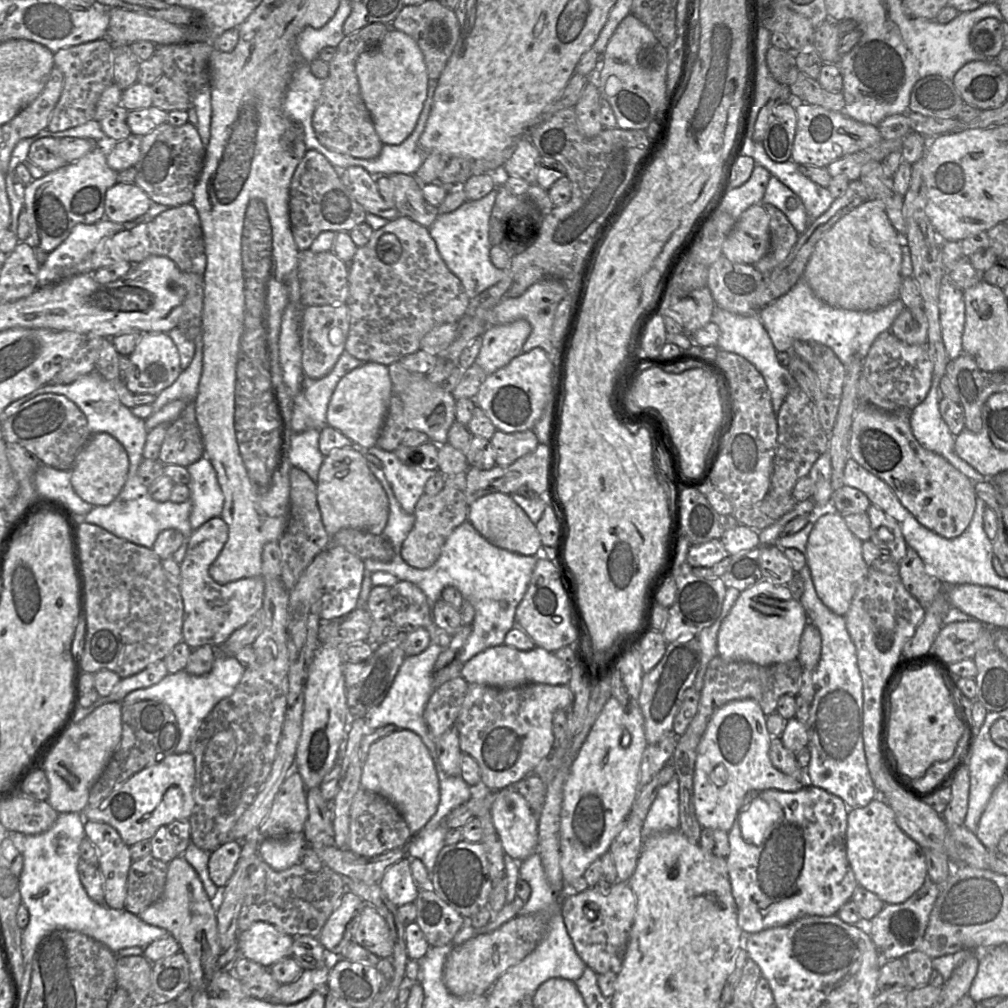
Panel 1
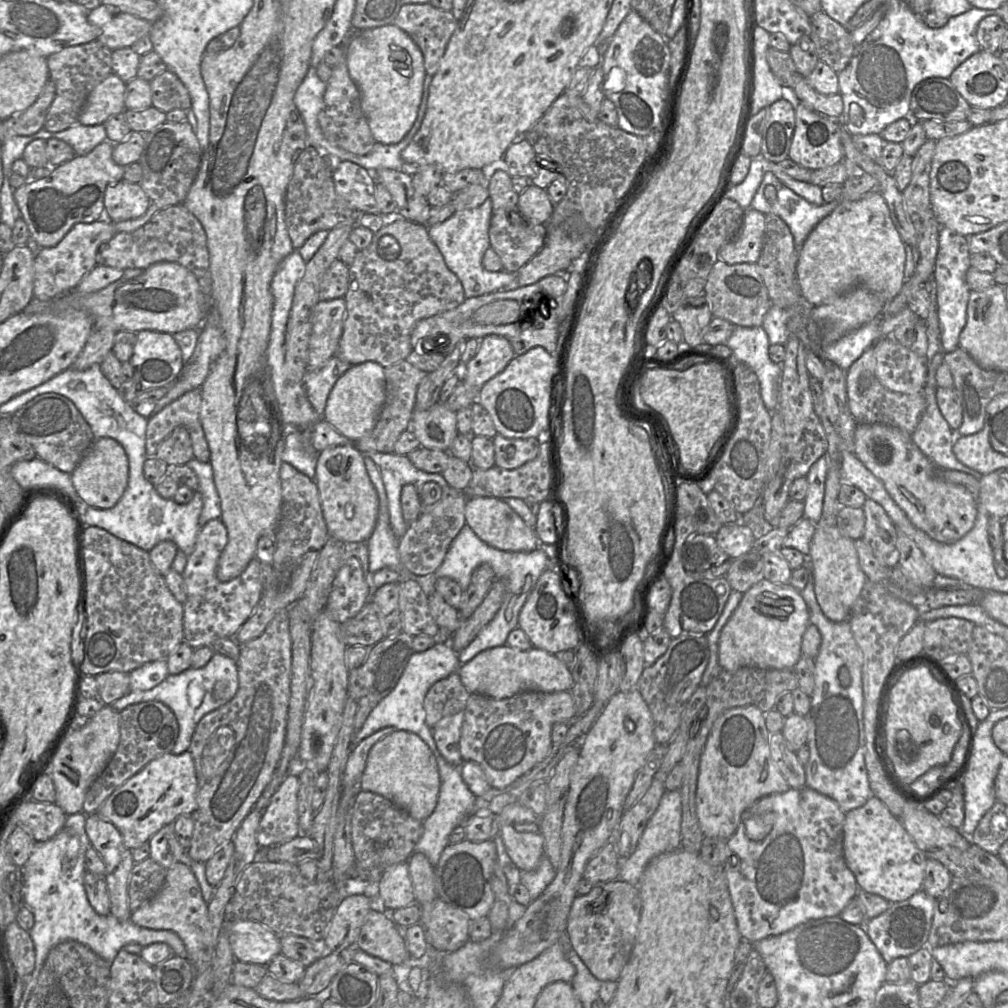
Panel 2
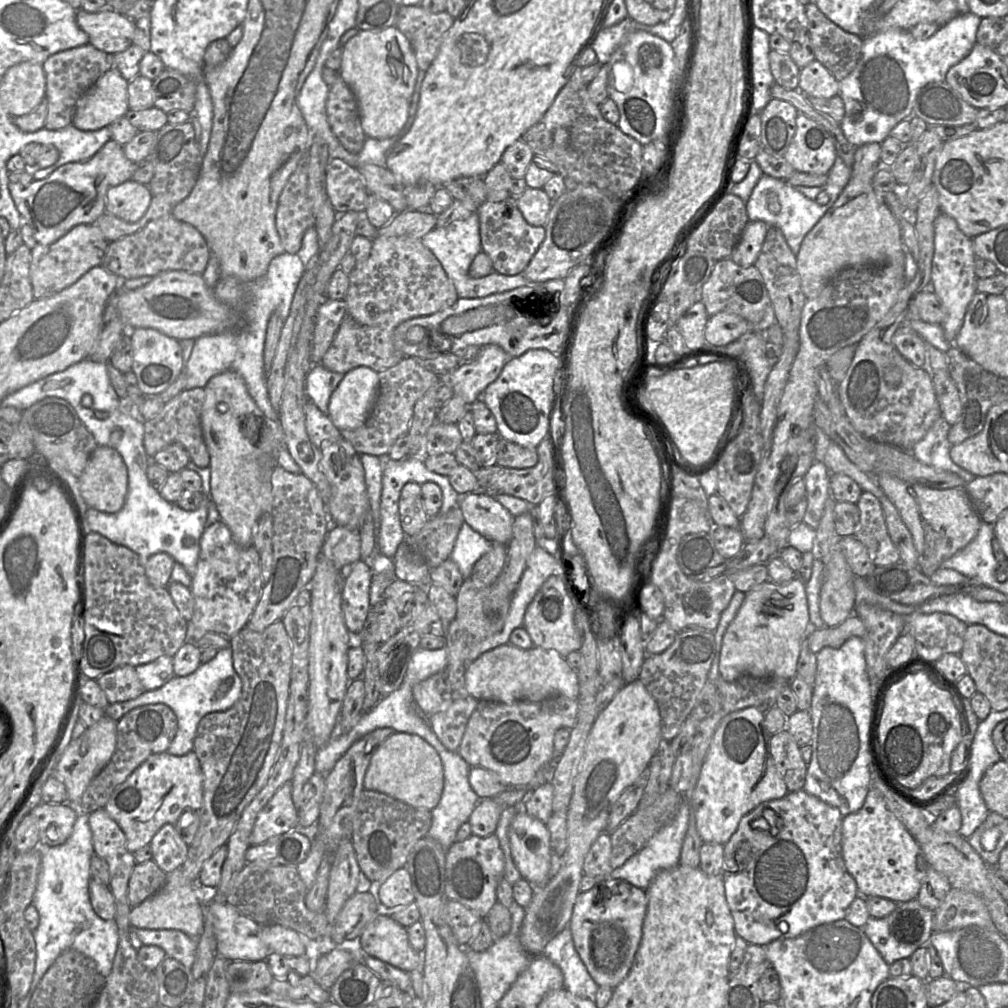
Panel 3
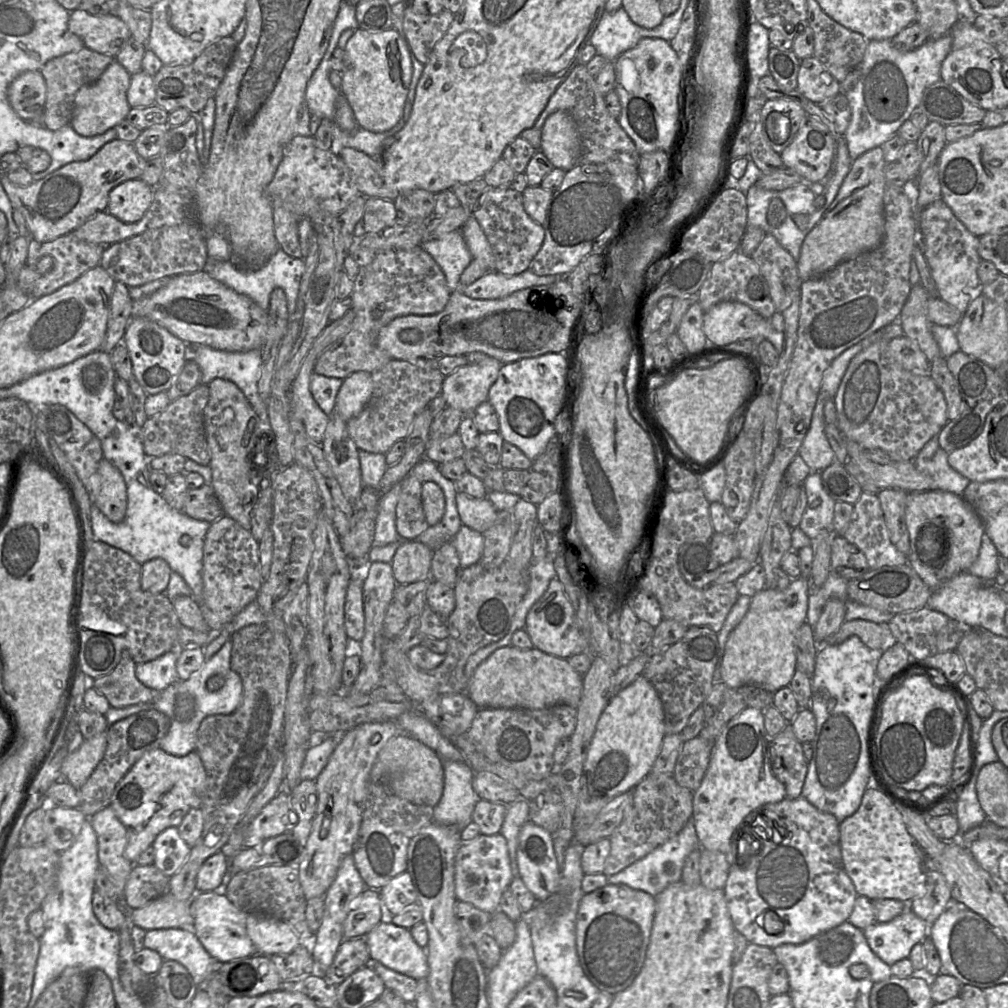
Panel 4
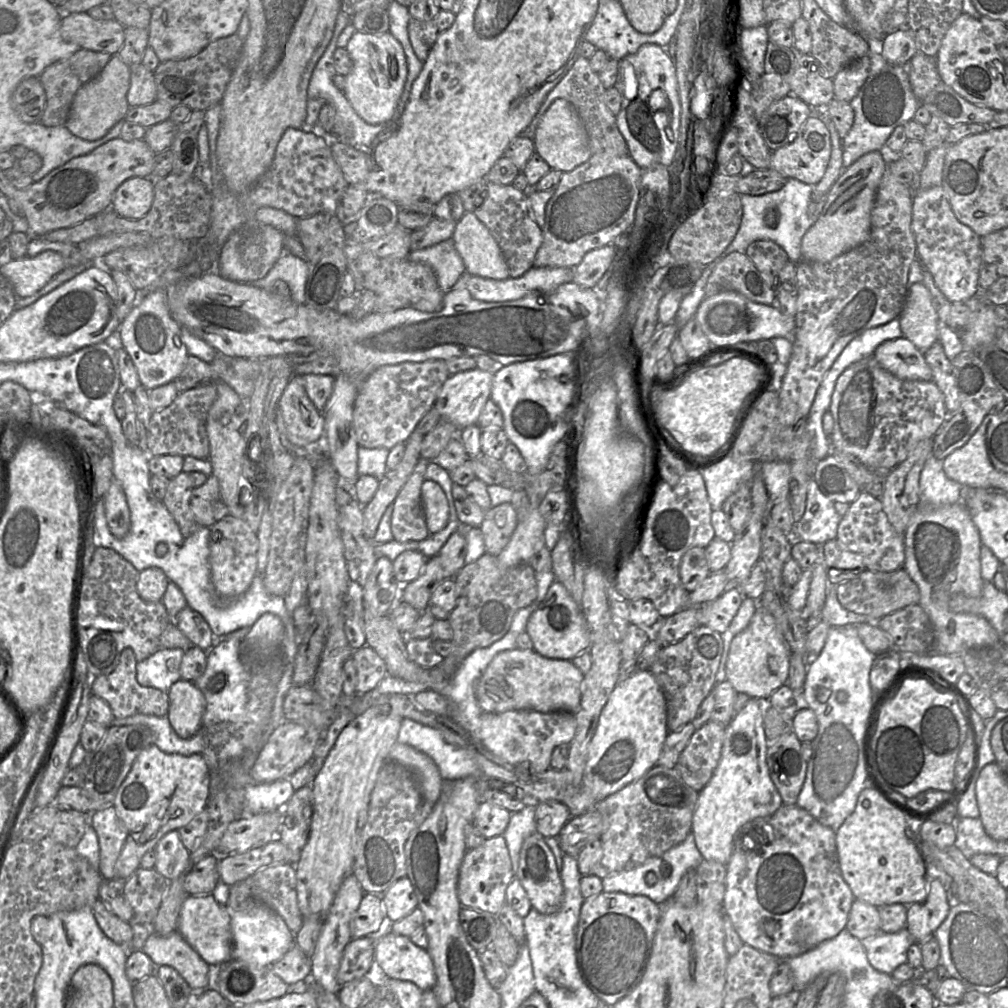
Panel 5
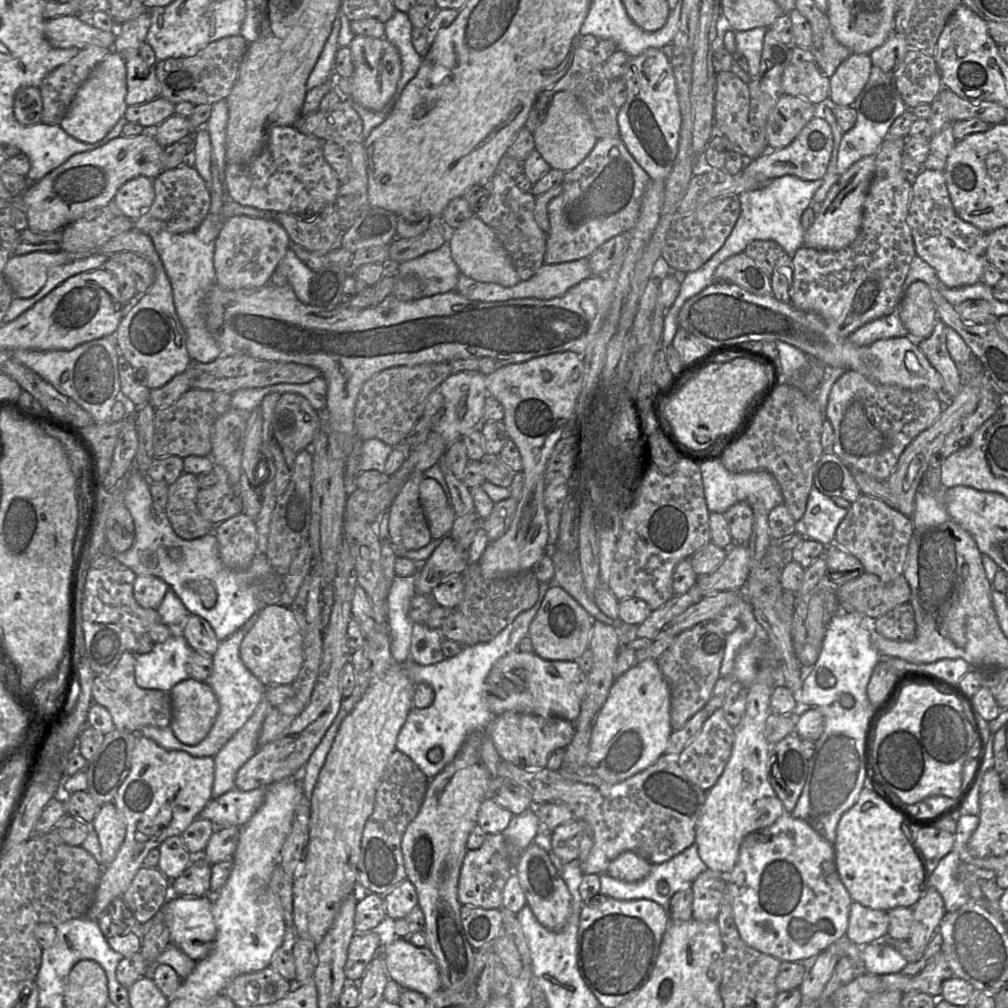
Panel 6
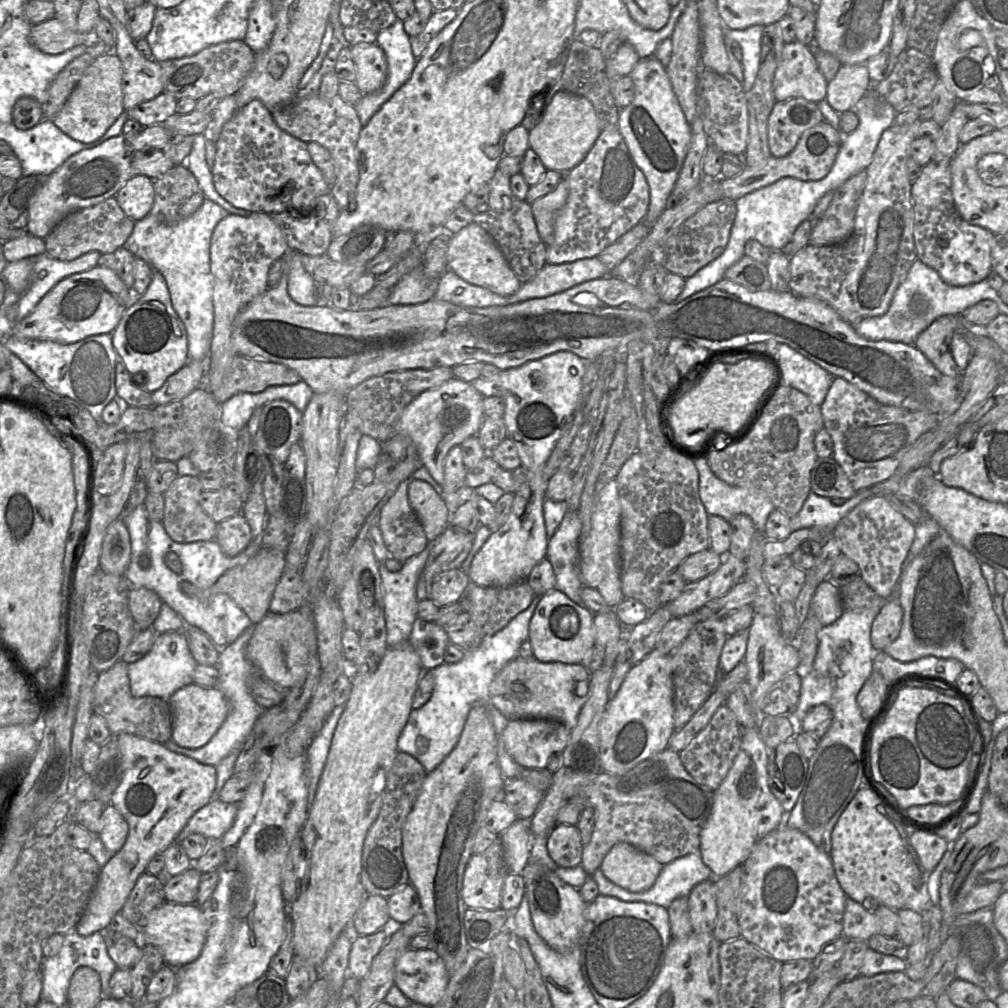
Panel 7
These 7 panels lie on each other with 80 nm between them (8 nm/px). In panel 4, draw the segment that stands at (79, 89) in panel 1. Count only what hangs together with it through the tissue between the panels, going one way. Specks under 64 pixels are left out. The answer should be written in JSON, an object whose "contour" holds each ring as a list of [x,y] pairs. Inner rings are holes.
{"contour":[[[83,47],[77,52],[70,52],[47,61],[39,70],[46,82],[47,89],[42,125],[49,130],[58,130],[68,125],[78,90],[84,85],[95,82],[114,60],[113,56]]]}

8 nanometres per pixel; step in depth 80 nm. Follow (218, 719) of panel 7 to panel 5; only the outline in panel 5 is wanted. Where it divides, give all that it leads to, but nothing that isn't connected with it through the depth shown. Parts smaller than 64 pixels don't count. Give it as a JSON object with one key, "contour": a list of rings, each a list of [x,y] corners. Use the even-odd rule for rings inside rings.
{"contour":[[[180,679],[168,691],[170,707],[168,719],[175,732],[183,739],[195,735],[203,726],[206,699],[192,681]]]}

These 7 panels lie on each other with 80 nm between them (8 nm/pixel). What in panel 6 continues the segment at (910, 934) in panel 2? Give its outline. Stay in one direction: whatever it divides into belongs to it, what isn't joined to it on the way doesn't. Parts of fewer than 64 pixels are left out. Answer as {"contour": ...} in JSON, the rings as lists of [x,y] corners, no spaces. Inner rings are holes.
{"contour":[[[876,941],[861,947],[862,967],[865,973],[886,975],[900,973],[907,960],[891,945]]]}

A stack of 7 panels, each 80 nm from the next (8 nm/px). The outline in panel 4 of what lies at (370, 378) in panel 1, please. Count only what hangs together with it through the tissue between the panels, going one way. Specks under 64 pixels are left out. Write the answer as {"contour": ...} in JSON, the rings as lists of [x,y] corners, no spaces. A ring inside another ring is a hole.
{"contour":[[[359,371],[343,380],[337,394],[334,413],[348,422],[358,416],[368,403],[373,391],[371,373]]]}

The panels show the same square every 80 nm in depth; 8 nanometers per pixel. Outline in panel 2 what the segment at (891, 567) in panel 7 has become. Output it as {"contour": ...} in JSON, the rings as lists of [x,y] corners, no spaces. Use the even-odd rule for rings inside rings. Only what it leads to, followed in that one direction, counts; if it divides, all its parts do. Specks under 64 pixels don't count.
{"contour":[[[867,498],[862,510],[865,528],[862,540],[868,544],[879,562],[889,568],[898,566],[900,554],[896,547],[897,528],[877,502]]]}

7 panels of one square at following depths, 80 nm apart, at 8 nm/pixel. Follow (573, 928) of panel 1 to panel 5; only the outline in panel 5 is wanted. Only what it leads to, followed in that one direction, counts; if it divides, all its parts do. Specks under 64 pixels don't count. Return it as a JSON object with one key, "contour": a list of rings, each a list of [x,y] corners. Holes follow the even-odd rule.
{"contour":[[[602,892],[584,900],[577,926],[576,958],[585,984],[608,1006],[630,994],[641,981],[658,929],[662,907],[646,896]]]}

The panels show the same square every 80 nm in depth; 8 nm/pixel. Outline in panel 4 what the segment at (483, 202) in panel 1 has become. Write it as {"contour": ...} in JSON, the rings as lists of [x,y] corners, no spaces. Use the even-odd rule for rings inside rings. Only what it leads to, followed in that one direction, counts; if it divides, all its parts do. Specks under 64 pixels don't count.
{"contour":[[[460,230],[449,232],[439,239],[422,242],[420,247],[439,265],[451,292],[456,290],[461,274],[473,259]],[[530,269],[517,275],[505,275],[496,270],[488,271],[468,285],[463,293],[471,299],[502,299],[525,288],[553,284],[560,278],[565,276],[540,276]]]}

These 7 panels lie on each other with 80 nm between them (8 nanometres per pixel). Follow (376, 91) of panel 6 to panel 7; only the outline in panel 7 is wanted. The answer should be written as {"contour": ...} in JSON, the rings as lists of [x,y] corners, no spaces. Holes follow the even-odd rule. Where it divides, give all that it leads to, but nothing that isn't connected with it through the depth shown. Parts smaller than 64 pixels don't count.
{"contour":[[[359,43],[350,47],[356,65],[355,85],[363,95],[380,90],[386,82],[388,65],[378,44]]]}

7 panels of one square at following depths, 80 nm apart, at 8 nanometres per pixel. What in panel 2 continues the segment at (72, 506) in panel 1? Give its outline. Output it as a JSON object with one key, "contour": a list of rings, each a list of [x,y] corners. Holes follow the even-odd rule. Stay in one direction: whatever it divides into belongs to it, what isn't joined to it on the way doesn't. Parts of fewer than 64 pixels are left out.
{"contour":[[[37,457],[15,463],[11,474],[22,488],[48,488],[62,493],[80,513],[81,509],[89,507],[76,492],[71,474]]]}

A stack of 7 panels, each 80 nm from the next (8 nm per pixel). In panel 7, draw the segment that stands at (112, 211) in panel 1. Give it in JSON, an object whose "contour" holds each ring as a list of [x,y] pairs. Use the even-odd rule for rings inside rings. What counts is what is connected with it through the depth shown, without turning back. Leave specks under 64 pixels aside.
{"contour":[[[135,175],[114,195],[124,213],[134,221],[144,218],[154,203],[153,180],[146,175]]]}

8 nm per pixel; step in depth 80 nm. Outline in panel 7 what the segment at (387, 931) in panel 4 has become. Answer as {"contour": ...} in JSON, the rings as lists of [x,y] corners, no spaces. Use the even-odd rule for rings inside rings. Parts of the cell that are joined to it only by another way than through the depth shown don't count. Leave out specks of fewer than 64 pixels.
{"contour":[[[407,948],[395,963],[394,983],[411,1001],[433,1007],[443,998],[450,976],[433,949]]]}

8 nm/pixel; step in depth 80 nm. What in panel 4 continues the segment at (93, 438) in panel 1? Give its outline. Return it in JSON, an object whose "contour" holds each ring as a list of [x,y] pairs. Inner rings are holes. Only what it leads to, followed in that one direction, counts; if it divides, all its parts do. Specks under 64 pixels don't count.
{"contour":[[[103,458],[96,472],[88,480],[92,504],[113,523],[124,520],[127,510],[127,487],[121,472]]]}

